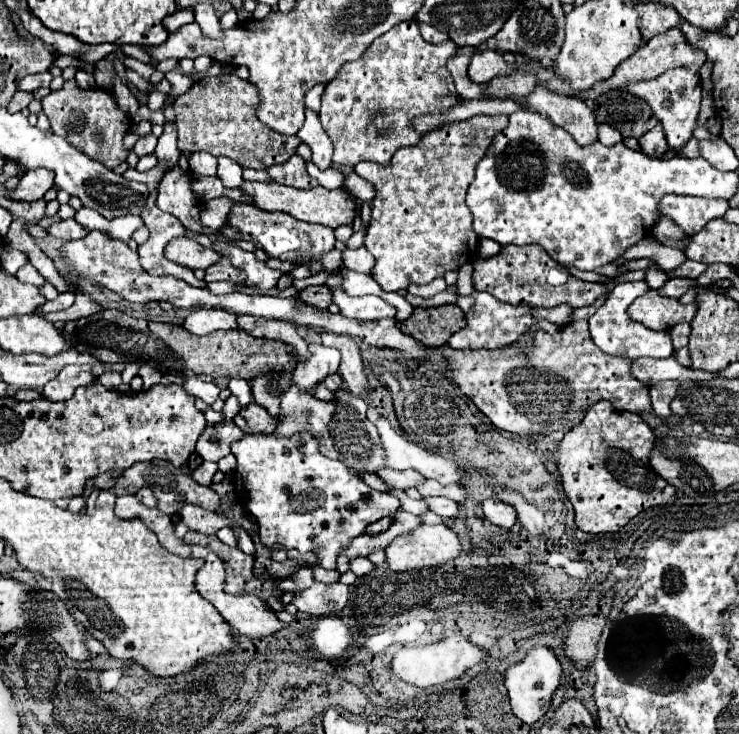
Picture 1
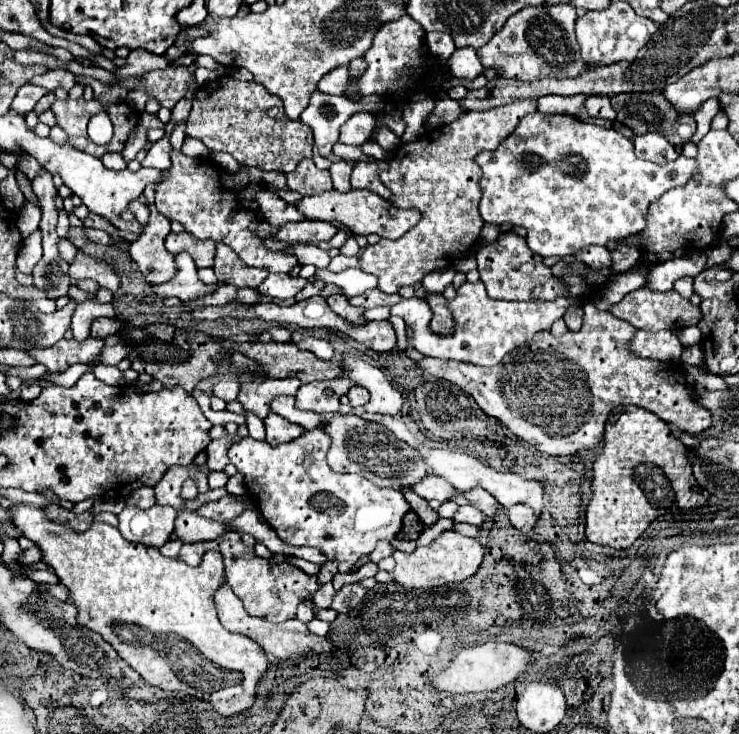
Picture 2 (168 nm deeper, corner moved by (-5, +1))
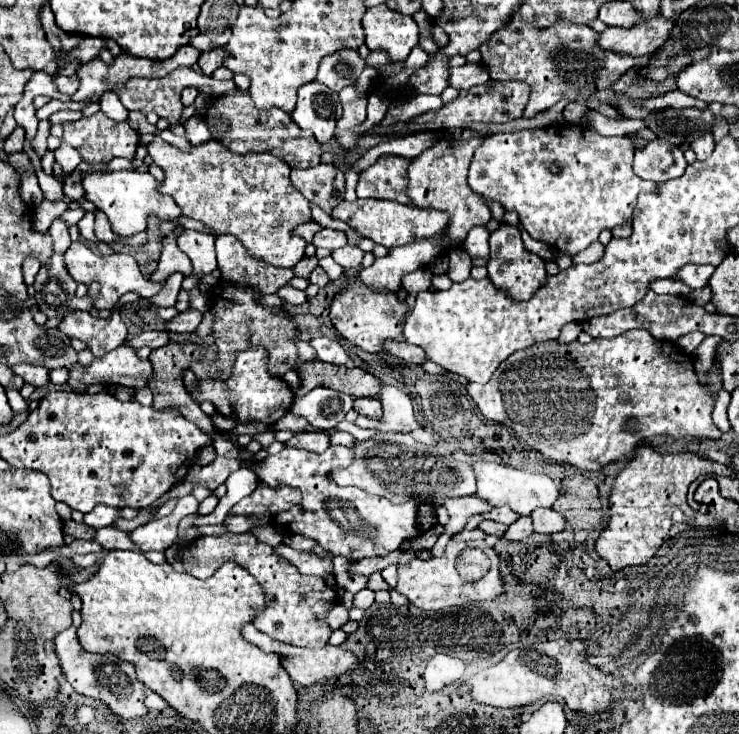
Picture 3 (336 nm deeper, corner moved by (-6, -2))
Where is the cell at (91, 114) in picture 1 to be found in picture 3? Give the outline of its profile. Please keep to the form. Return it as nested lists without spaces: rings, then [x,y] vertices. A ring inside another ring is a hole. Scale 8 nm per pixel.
[[[103,111],[95,113],[93,117],[83,117],[79,121],[73,123],[63,123],[65,135],[63,135],[63,143],[75,147],[83,161],[91,163],[91,165],[99,165],[99,163],[107,163],[113,157],[125,157],[125,159],[135,159],[135,149],[139,145],[139,135],[137,131],[133,131],[129,127],[129,123],[117,123],[113,119],[109,119]]]

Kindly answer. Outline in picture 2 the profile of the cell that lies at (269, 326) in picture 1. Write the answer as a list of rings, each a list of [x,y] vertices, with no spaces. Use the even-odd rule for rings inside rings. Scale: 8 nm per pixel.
[[[290,330],[290,332],[292,332],[292,342],[298,348],[316,354],[320,360],[332,360],[334,350],[332,350],[332,346],[326,340],[320,340],[320,338],[314,338],[314,336],[306,336],[306,334],[302,336],[298,330]]]

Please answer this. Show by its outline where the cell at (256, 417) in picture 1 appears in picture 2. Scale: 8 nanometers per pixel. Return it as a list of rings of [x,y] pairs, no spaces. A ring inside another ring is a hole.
[[[270,412],[266,418],[264,418],[264,426],[266,426],[266,442],[270,446],[278,446],[282,442],[290,442],[294,438],[298,438],[304,428],[298,426],[298,424],[292,424],[288,422],[286,418]]]

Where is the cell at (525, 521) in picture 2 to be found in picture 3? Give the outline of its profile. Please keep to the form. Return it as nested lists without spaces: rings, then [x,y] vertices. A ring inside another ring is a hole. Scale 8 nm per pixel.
[[[537,509],[533,511],[533,527],[535,533],[545,533],[545,535],[553,535],[553,533],[561,533],[565,529],[565,517],[553,509]]]

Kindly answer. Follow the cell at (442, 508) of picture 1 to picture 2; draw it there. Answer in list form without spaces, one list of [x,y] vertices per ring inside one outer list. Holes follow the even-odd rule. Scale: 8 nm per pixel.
[[[460,506],[458,512],[454,514],[454,520],[456,522],[468,522],[468,524],[474,524],[474,526],[482,526],[484,514],[480,510],[476,510],[474,506]]]

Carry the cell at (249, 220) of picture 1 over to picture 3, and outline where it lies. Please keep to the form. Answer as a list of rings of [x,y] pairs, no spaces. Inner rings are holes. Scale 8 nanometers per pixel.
[[[321,229],[315,239],[313,239],[315,247],[327,247],[327,249],[337,249],[347,245],[347,237],[341,231],[333,231],[333,229]]]

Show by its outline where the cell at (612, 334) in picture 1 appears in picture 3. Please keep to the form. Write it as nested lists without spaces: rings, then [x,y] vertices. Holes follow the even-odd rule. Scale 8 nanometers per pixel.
[[[685,265],[677,273],[677,279],[681,279],[691,289],[701,289],[709,285],[709,277],[713,275],[713,271],[715,271],[713,265]]]

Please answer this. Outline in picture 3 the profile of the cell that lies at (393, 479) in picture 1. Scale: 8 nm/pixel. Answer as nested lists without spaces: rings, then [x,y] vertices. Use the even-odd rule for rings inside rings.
[[[457,497],[457,499],[447,499],[447,501],[443,503],[443,507],[449,511],[451,521],[443,526],[443,535],[437,539],[435,547],[431,549],[433,557],[443,555],[443,551],[445,551],[445,547],[447,547],[447,543],[449,543],[452,535],[455,532],[461,531],[461,529],[467,525],[469,517],[491,511],[491,505],[487,505],[487,501],[483,501],[483,499],[479,499],[479,497]]]

